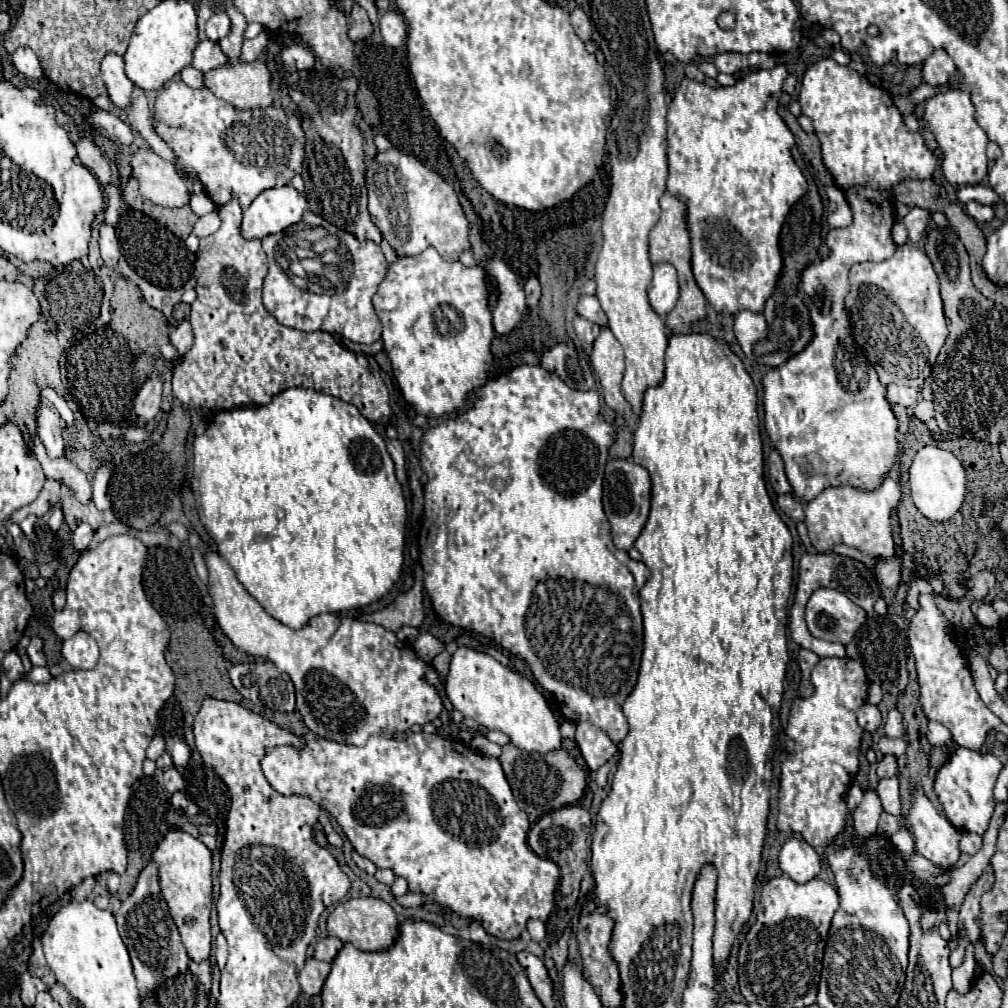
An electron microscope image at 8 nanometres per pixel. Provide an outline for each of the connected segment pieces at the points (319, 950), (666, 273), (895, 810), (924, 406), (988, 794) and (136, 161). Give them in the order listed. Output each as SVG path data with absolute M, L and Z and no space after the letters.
M325 937L315 947L315 959L331 963L335 959L335 955L341 951L341 947L343 947L341 939L337 939L337 937Z
M659 263L653 267L653 281L649 287L649 301L651 307L659 313L661 319L675 307L679 299L679 283L677 283L677 269L671 263Z
M893 775L889 779L881 779L877 785L877 795L879 795L883 809L887 813L899 815L901 801L899 801L899 779L897 779L897 775Z
M921 399L915 407L913 407L913 415L921 421L929 421L933 417L933 403L931 401L925 401Z
M959 747L955 755L951 755L949 761L939 769L935 777L935 793L939 797L939 803L943 805L945 815L959 831L979 831L979 835L987 831L995 809L993 787L1001 769L1003 763L995 755L971 753L963 747Z
M139 149L131 159L131 167L145 199L161 207L185 207L189 203L191 191L187 187L187 179L171 161L161 159L151 149Z

